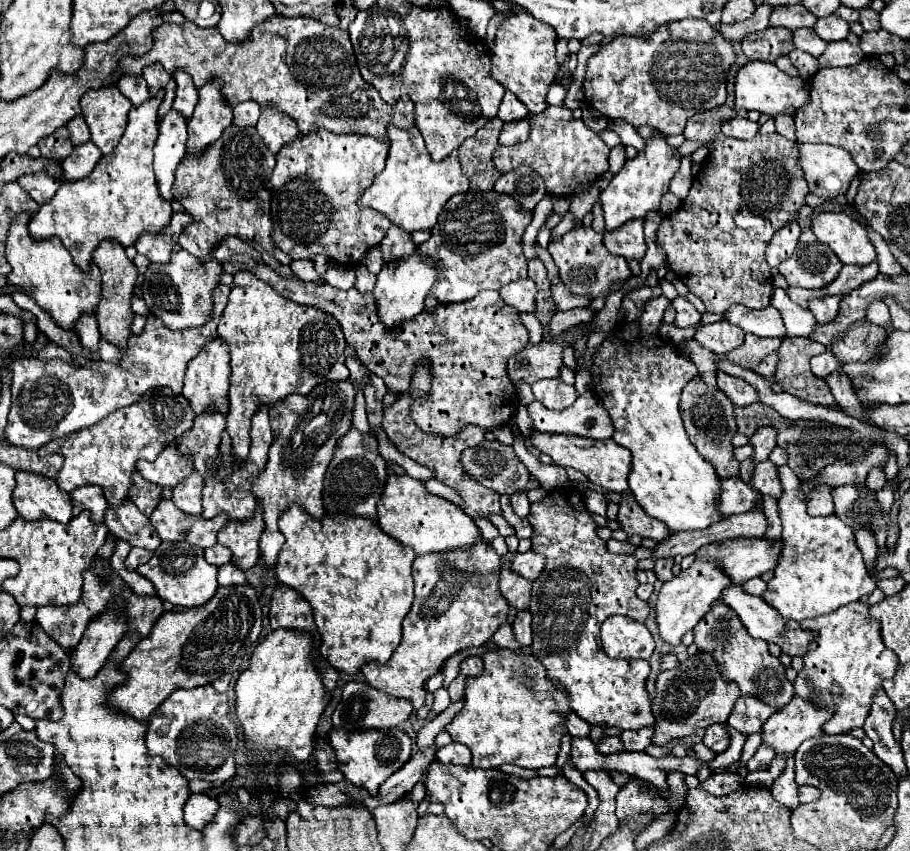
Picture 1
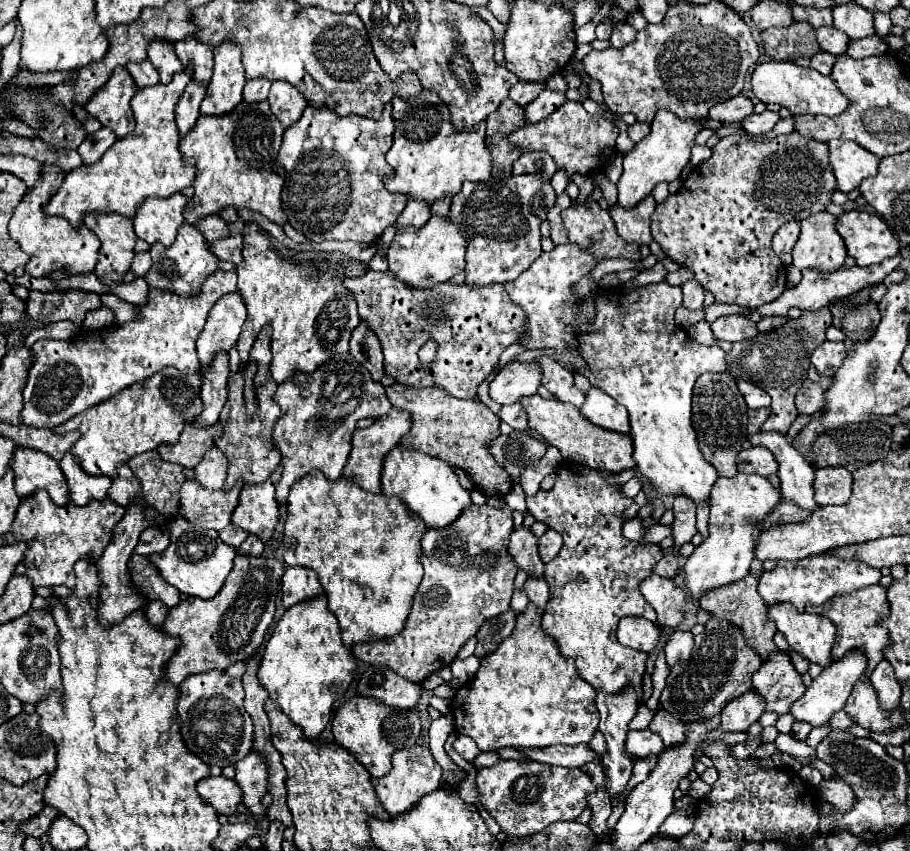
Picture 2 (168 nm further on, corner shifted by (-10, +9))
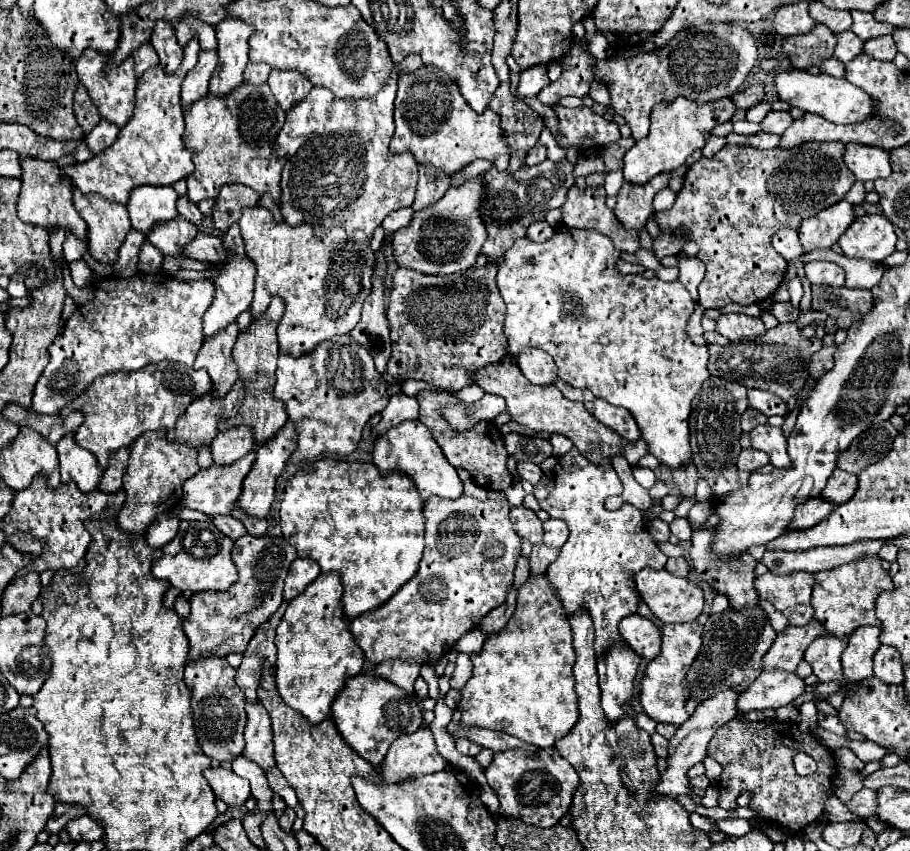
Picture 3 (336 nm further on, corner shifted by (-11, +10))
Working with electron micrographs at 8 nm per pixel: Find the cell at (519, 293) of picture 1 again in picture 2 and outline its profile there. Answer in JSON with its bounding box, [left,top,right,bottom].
[504,242,726,502]

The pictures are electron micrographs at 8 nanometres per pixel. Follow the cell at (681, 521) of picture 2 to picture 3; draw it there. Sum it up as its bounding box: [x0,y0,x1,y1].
[673,465,699,497]

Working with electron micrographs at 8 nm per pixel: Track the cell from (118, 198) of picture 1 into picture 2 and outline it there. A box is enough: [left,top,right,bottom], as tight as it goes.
[44,72,196,224]

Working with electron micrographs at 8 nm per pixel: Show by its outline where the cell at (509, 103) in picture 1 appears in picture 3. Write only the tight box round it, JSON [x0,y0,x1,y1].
[517,65,551,97]

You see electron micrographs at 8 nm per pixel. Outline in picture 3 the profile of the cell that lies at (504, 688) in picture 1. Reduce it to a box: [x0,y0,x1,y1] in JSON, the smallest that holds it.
[461,577,579,749]

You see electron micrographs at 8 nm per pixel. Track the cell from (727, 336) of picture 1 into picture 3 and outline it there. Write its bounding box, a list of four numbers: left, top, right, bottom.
[717,313,765,339]

